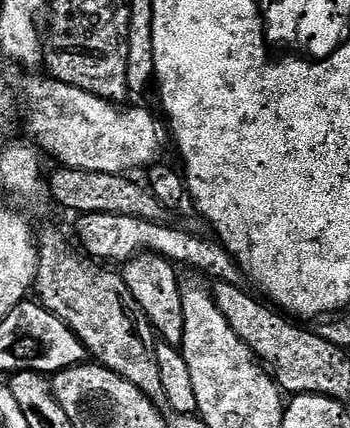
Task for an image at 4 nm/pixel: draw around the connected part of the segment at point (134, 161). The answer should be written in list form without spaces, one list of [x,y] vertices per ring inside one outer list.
[[[49,79],[50,81],[30,81],[26,85],[26,125],[35,133],[36,136],[42,140],[40,142],[41,148],[47,153],[55,153],[58,156],[57,164],[59,166],[68,169],[83,169],[84,171],[100,171],[101,173],[121,173],[123,175],[129,174],[130,169],[142,169],[145,170],[147,167],[155,164],[159,160],[158,157],[162,153],[162,148],[165,147],[166,141],[168,145],[168,133],[164,128],[163,122],[153,117],[146,109],[122,109],[126,107],[119,107],[113,101],[105,101],[104,98],[98,97],[94,93],[89,93],[84,91],[80,87],[75,85],[68,85],[65,81],[60,81],[57,79]]]

